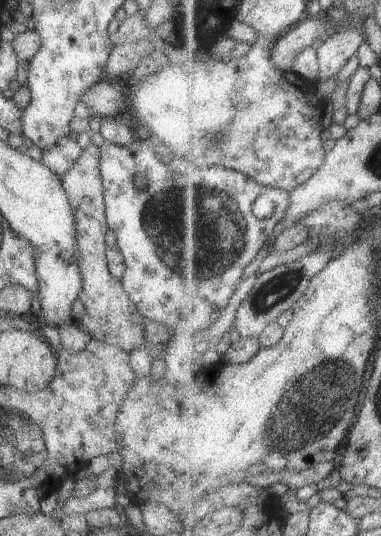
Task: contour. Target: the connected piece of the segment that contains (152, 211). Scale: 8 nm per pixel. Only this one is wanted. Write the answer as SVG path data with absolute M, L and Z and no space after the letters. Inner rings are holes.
M135 138L133 142L127 147L118 147L117 145L111 145L104 143L99 147L100 153L98 156L98 167L100 170L100 177L102 180L102 195L104 198L104 213L106 216L106 225L113 232L116 238L116 246L120 250L122 257L124 258L125 269L122 273L122 277L119 282L128 294L130 301L136 306L139 314L150 321L157 321L164 324L171 332L173 332L174 339L178 346L178 352L182 355L203 355L208 356L210 345L208 340L213 336L213 326L221 312L227 308L229 300L233 298L235 290L239 288L241 280L243 281L243 274L245 274L245 268L257 258L257 254L261 252L263 244L267 244L267 238L273 234L273 230L277 228L277 224L286 220L287 213L291 206L290 192L283 189L276 189L275 187L267 188L267 186L261 186L257 184L255 180L247 178L246 174L241 172L233 172L233 170L225 170L223 166L210 166L209 168L197 167L195 170L187 170L175 165L170 159L158 149L157 146L151 142L145 142ZM133 174L145 175L147 178L147 188L145 190L138 190L133 185ZM267 194L267 197L274 203L274 209L272 214L268 218L256 218L253 214L253 204L259 196Z

